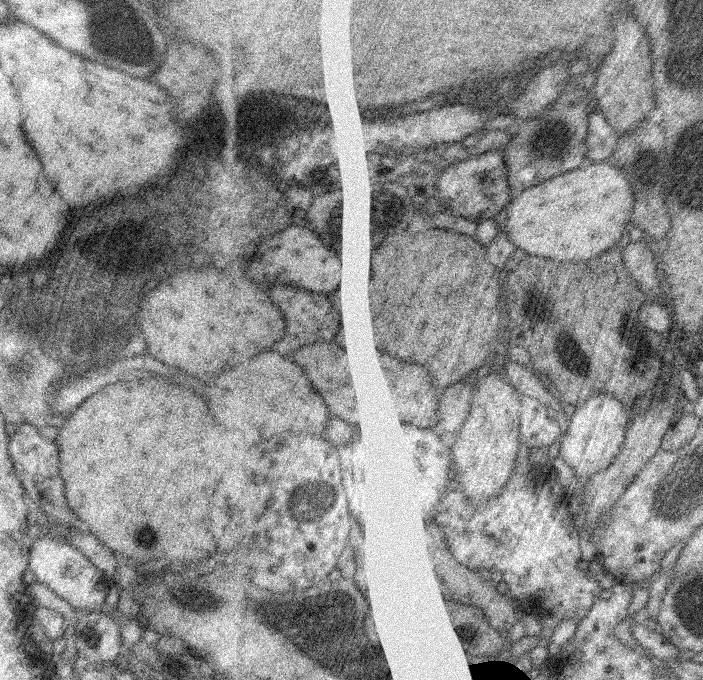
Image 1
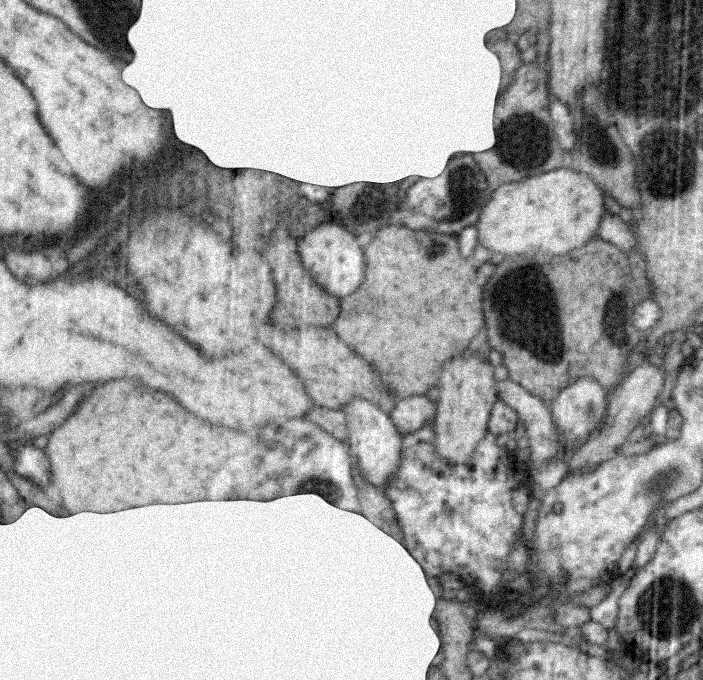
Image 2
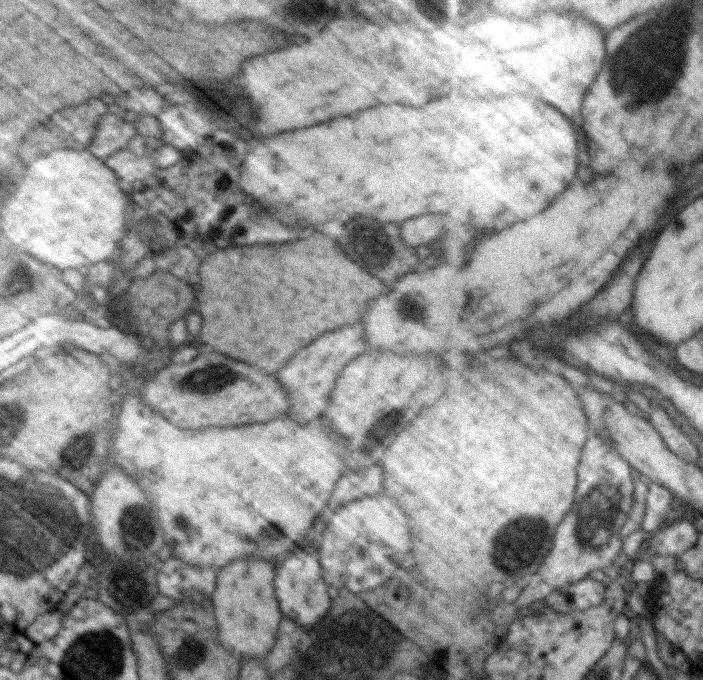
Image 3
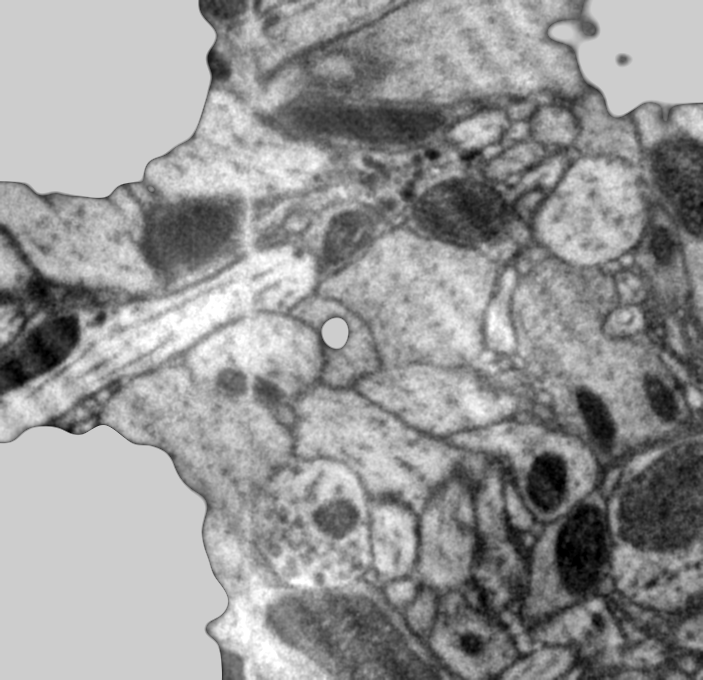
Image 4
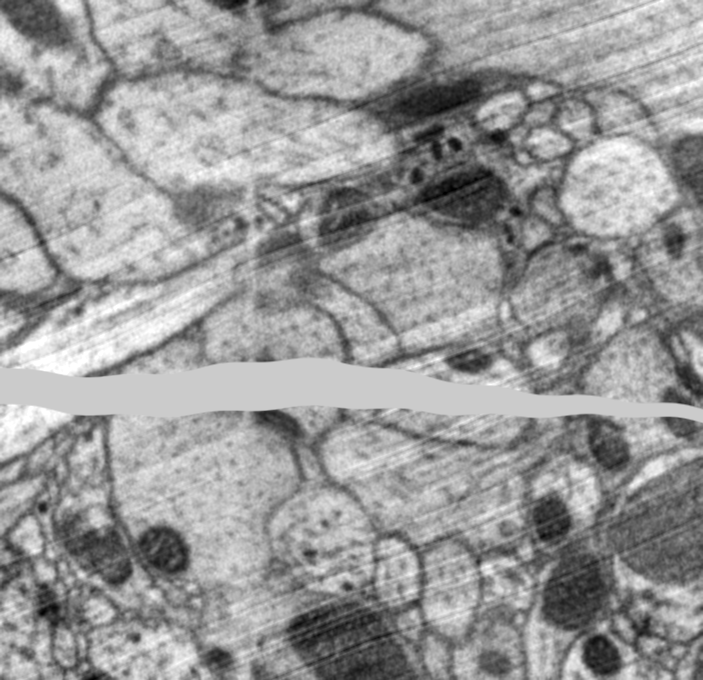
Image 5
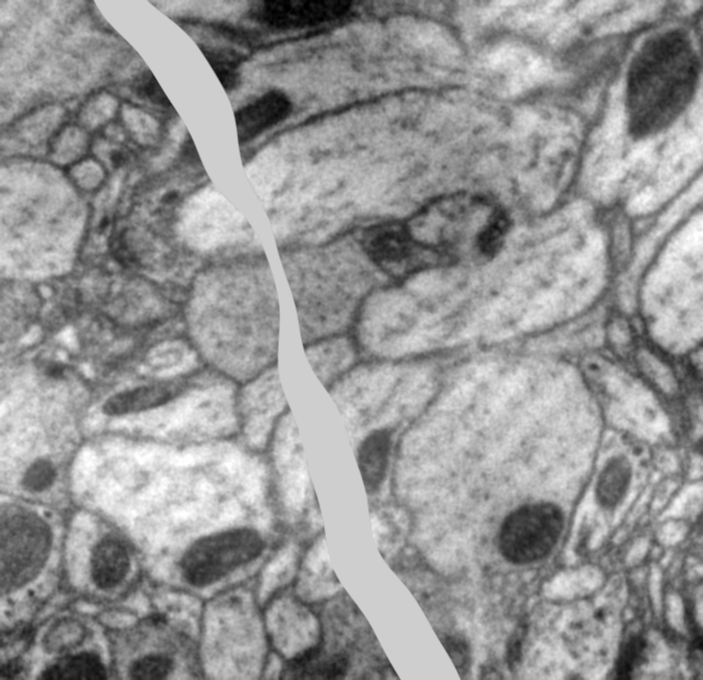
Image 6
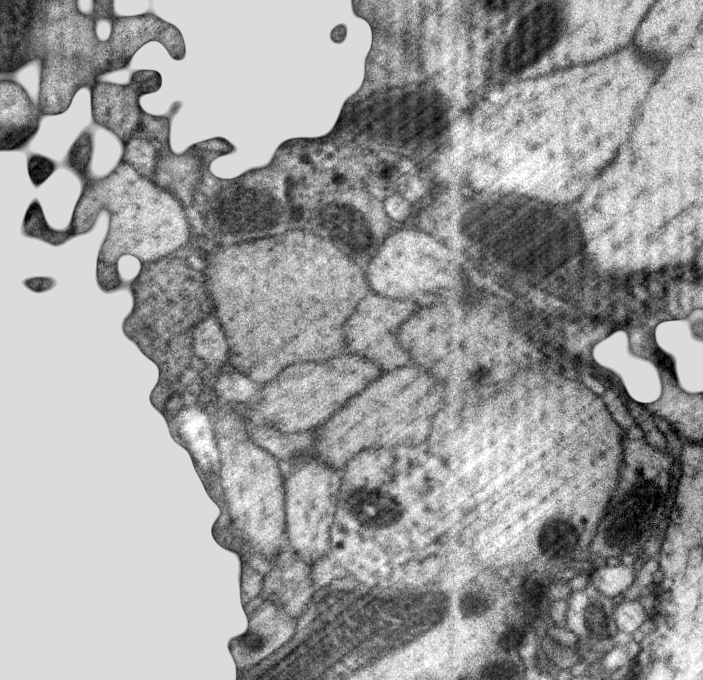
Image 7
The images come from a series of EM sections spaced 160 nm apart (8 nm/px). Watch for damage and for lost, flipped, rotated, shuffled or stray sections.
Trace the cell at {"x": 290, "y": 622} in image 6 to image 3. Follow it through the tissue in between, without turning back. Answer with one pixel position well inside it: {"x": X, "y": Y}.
{"x": 300, "y": 595}

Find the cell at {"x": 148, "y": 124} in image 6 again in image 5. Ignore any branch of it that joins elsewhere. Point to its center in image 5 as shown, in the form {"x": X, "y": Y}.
{"x": 509, "y": 110}

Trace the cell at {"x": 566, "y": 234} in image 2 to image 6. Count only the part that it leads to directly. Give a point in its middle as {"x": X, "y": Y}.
{"x": 21, "y": 221}

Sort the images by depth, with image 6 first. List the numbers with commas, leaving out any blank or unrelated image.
6, 3, 5, 4, 7, 1, 2

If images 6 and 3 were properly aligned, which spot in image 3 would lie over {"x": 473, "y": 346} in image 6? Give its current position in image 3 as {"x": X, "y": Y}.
{"x": 452, "y": 356}

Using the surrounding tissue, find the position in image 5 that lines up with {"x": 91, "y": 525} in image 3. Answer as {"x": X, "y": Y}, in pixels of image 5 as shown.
{"x": 610, "y": 539}

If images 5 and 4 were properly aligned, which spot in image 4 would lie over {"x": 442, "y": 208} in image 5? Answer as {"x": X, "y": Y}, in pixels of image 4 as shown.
{"x": 441, "y": 224}

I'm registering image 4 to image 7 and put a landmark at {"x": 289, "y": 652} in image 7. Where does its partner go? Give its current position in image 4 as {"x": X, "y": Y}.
{"x": 413, "y": 652}

